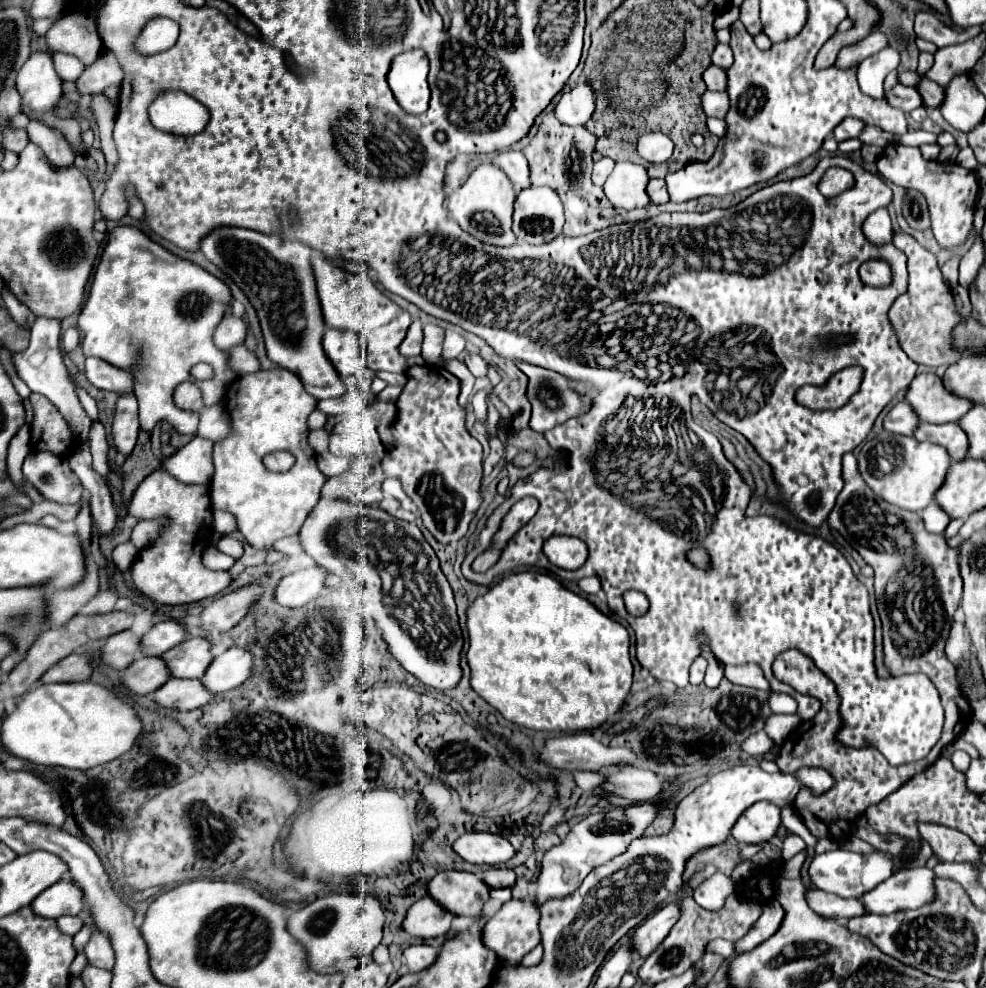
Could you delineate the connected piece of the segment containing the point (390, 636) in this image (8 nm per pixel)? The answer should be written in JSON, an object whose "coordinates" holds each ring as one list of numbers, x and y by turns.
{"coordinates":[[320,498,298,536,318,566,336,574,344,566,346,538,346,582,350,596,356,606,368,610,392,658,424,686,442,692,458,686,462,680,460,654,464,636,454,592,440,568,436,552,416,524,392,518,376,506]]}

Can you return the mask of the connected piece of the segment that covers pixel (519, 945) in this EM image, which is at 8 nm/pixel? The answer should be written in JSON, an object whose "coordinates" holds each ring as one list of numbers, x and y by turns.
{"coordinates":[[534,896,530,900,508,900,486,922,486,926,484,926,484,944,490,950,496,950,496,954,500,954,502,962,520,964,520,960,541,941,538,922,540,922,540,908,536,906]]}

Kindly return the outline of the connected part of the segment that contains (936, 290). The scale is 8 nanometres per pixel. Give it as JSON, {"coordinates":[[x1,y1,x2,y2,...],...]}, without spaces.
{"coordinates":[[894,232,892,242,898,250,902,250,908,256,908,292,902,294,890,308,888,320,898,336,898,342,902,350,912,358,916,364,924,366,948,366,960,360,960,354,952,350,952,326,960,322,960,318,954,316,954,302,952,302,952,290,944,282,942,272,938,268,936,256,930,254,926,248,922,248,910,234]]}

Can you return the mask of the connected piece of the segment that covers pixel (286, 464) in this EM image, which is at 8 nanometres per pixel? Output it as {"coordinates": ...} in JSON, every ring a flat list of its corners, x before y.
{"coordinates":[[272,452,264,456,264,466,272,472,286,472,292,468,294,456,290,452]]}

